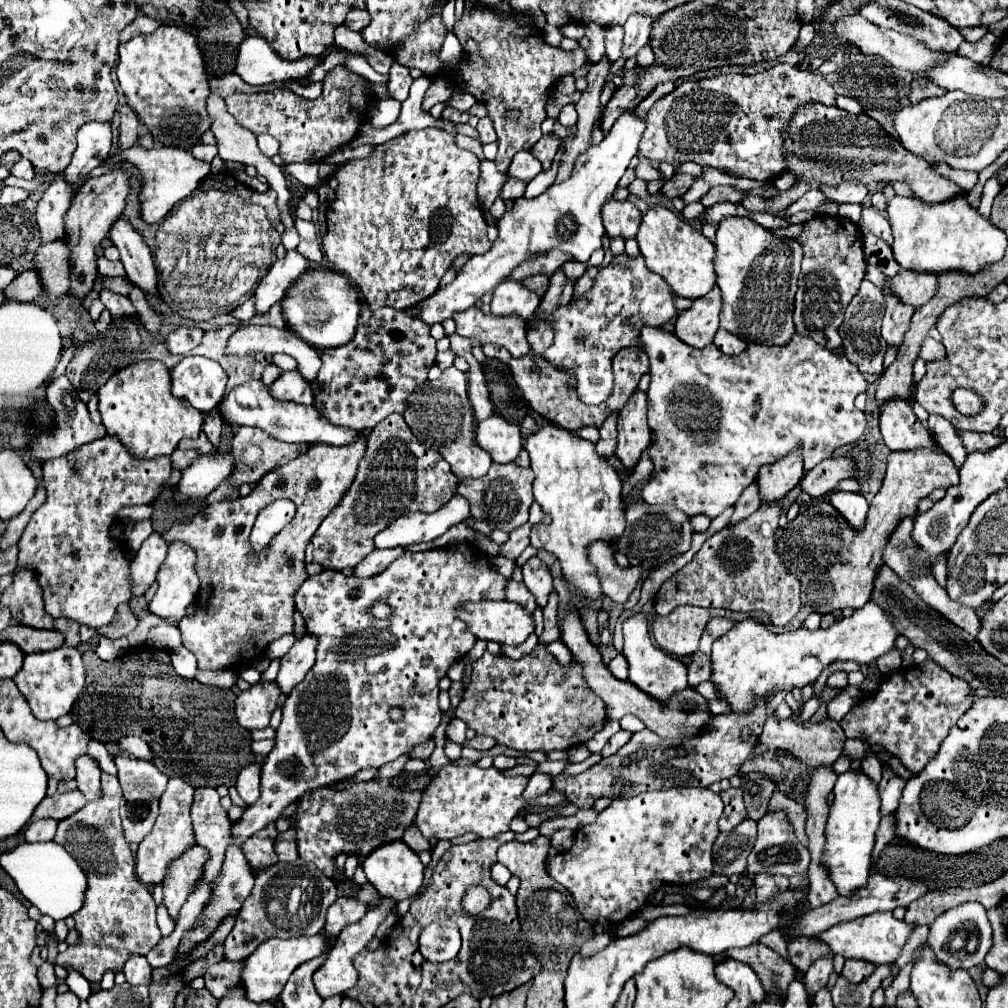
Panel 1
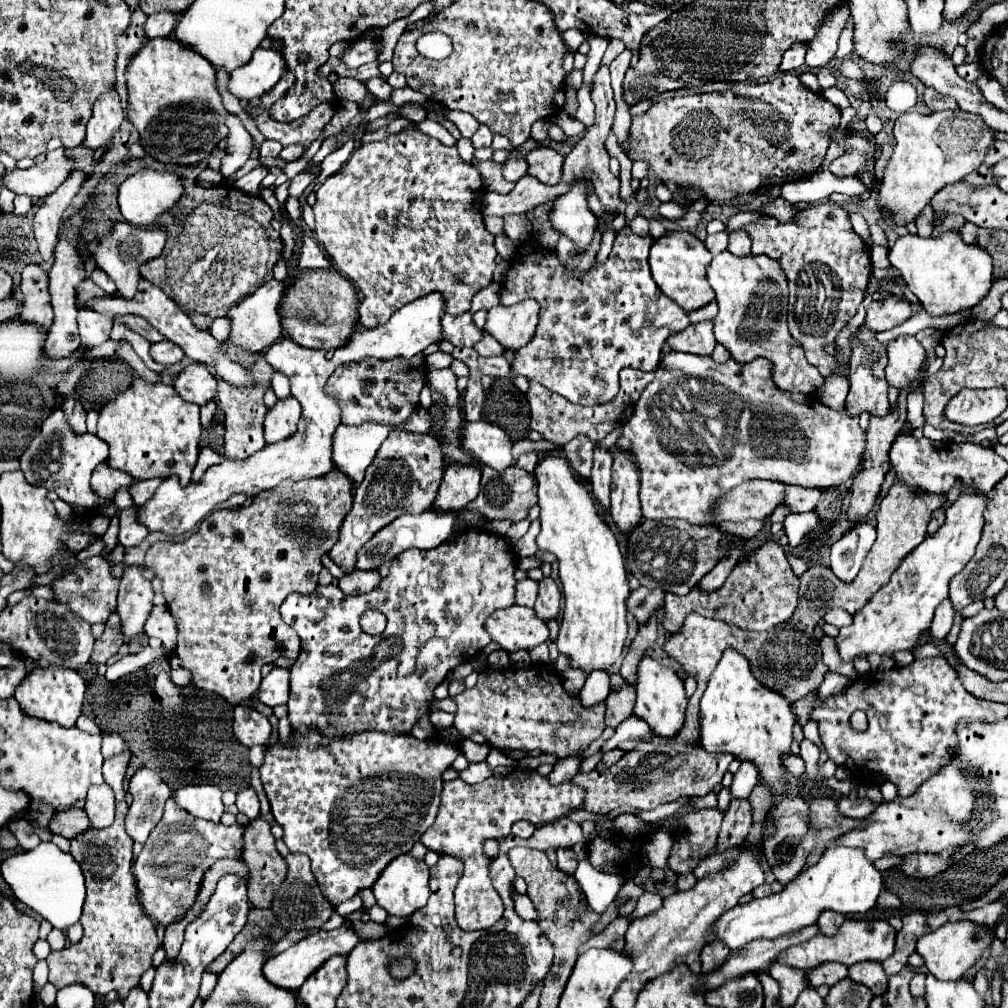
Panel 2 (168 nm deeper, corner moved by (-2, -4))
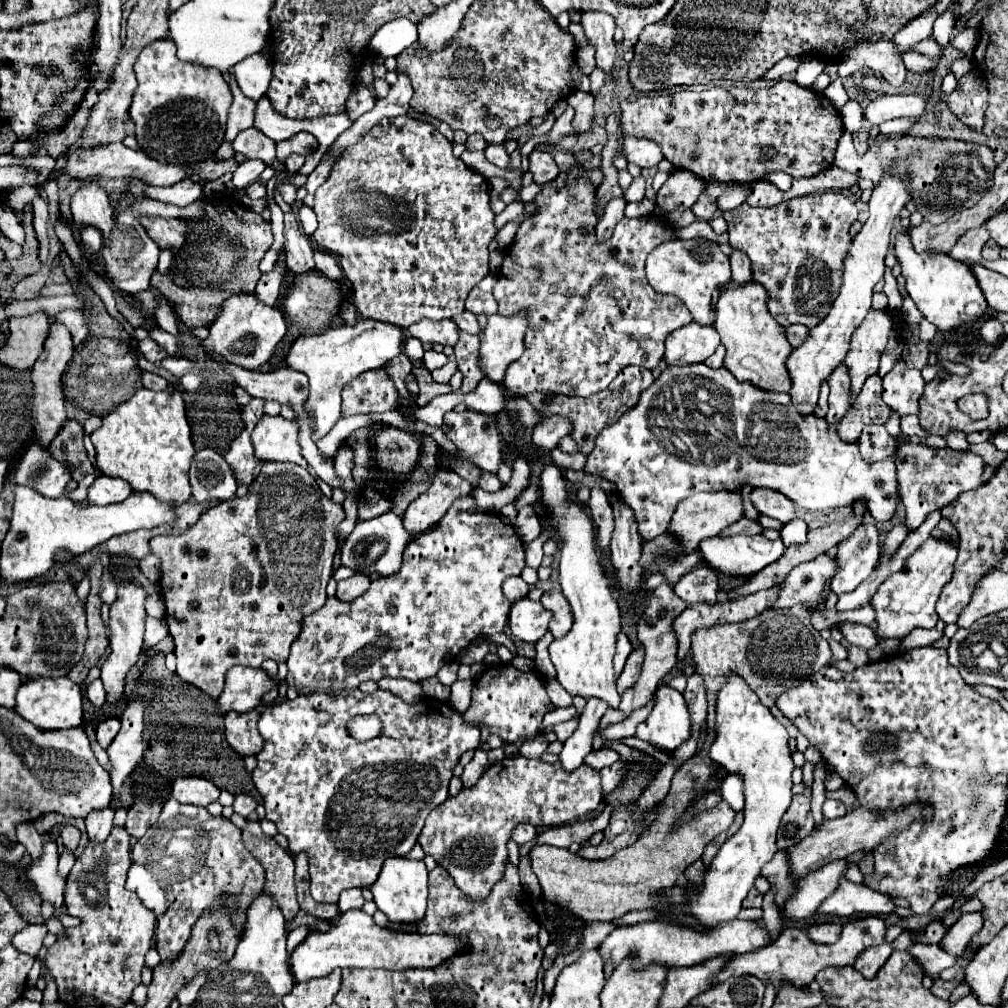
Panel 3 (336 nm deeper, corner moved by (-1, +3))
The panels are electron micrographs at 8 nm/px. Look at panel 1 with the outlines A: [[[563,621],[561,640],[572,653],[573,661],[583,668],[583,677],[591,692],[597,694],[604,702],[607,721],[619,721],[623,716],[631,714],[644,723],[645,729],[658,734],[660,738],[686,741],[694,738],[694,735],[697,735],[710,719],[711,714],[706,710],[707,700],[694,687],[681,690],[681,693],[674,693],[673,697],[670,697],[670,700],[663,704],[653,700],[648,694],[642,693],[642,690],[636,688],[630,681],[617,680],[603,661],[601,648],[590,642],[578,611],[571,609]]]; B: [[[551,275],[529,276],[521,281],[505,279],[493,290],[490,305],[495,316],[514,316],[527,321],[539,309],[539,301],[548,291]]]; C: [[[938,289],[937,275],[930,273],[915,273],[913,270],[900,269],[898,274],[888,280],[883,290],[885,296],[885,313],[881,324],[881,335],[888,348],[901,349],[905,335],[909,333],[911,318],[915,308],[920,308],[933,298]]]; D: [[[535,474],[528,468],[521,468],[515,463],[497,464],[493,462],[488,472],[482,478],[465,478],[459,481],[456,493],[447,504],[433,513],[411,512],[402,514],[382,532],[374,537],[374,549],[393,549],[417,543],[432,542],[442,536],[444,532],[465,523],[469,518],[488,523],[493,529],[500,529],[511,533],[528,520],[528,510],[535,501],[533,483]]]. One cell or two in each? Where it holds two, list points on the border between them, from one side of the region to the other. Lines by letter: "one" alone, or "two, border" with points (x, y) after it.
A: one
B: two, border (520, 283), (533, 291), (540, 299)
C: two, border (888, 284), (889, 291), (896, 298), (914, 308)
D: two, border (457, 493), (468, 502), (469, 512), (473, 516)

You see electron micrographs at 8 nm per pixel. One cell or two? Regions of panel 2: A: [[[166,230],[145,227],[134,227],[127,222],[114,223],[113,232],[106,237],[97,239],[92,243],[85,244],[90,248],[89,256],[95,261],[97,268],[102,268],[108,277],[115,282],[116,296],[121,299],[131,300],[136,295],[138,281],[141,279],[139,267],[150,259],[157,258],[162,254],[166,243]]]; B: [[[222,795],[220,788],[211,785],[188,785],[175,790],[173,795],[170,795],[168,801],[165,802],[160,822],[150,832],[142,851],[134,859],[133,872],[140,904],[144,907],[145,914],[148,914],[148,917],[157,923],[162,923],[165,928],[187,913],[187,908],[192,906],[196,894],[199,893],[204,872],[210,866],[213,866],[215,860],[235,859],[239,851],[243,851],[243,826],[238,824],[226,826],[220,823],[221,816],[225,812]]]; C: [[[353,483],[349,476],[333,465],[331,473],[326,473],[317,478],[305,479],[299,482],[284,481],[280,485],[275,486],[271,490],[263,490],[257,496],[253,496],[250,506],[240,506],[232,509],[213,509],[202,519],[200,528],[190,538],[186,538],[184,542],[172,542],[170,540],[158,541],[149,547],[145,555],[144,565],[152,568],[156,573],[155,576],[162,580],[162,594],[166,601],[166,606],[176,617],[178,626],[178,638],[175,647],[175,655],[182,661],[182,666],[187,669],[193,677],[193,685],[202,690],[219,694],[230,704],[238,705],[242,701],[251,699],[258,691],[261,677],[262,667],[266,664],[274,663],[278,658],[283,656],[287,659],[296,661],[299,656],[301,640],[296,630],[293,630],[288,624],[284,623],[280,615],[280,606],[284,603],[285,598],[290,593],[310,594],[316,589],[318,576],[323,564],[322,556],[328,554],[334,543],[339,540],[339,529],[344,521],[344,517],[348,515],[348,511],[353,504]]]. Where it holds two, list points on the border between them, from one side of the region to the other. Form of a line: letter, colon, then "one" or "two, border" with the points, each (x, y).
A: one
B: two, border (173, 795), (175, 802), (191, 815), (219, 823)
C: one

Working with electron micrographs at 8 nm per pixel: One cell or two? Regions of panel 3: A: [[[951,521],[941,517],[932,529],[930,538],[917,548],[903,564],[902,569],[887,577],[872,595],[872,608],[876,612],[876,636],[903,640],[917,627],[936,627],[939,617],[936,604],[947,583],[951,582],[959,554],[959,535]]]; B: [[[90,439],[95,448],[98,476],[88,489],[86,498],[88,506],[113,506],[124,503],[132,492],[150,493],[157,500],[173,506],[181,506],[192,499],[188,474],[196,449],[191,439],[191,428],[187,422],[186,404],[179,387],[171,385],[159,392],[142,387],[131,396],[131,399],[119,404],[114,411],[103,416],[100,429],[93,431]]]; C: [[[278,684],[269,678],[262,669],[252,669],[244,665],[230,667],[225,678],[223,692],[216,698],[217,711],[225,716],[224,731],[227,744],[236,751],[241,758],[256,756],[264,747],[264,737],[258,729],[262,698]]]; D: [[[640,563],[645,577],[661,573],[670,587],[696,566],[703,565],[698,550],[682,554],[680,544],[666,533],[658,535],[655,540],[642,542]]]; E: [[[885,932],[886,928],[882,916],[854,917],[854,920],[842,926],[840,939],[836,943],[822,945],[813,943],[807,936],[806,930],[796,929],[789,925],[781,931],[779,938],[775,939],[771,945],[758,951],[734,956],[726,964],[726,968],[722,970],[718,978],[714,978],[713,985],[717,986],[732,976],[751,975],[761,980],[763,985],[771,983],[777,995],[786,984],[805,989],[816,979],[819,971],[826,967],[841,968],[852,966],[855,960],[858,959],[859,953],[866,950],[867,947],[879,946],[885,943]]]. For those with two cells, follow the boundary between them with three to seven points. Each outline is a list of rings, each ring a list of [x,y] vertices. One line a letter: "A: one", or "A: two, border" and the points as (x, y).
A: two, border (930, 537), (949, 538), (957, 544)
B: two, border (98, 474), (102, 473), (106, 476), (122, 478), (128, 483), (132, 491)
C: two, border (258, 708), (255, 707), (244, 712), (230, 710), (225, 715)
D: one
E: one

